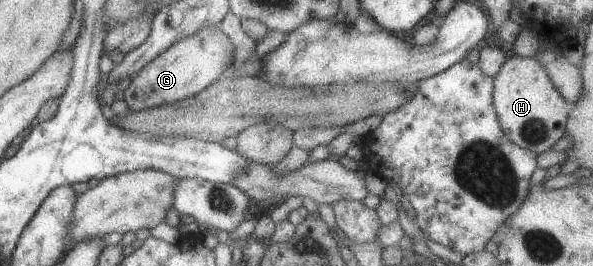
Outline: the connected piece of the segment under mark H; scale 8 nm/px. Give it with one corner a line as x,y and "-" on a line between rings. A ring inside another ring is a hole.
515,55
502,63
493,78
492,101
504,136
535,155
550,150
564,136
564,125
573,107
558,94
544,67
535,58

